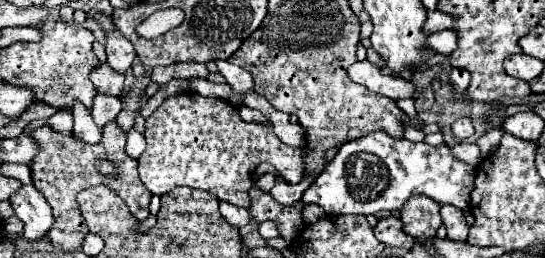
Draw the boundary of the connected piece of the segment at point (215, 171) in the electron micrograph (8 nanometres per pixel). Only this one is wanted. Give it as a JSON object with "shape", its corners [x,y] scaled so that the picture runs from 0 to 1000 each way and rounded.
{"shape":[[[363,360],[308,376],[268,461],[264,531],[272,570],[257,601],[253,671],[283,756],[301,756],[319,725],[341,717],[385,740],[404,779],[459,810],[459,671],[484,624],[503,624],[506,659],[527,705],[554,702],[554,601],[561,578],[517,554],[499,492],[444,469],[437,422],[411,384],[385,384]]]}

